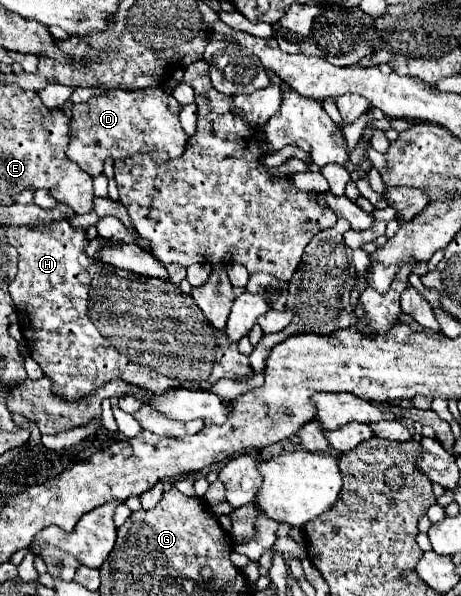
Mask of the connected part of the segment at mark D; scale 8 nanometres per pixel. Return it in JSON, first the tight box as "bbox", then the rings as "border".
{"bbox":[67,87,189,175],"border":[[[161,87],[137,91],[103,91],[99,99],[73,107],[67,157],[79,163],[79,167],[89,175],[103,173],[103,161],[107,157],[125,159],[135,153],[151,153],[157,163],[175,159],[185,151],[189,139],[179,123],[179,113],[181,105]]]}

